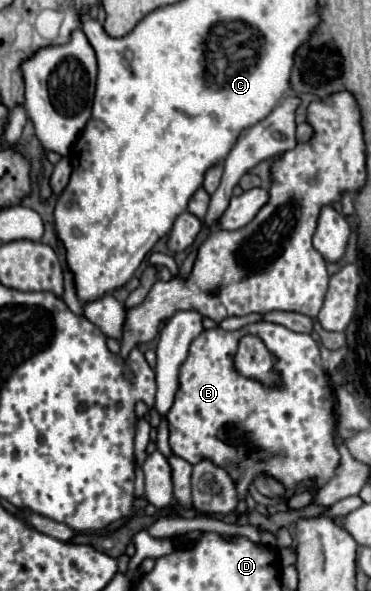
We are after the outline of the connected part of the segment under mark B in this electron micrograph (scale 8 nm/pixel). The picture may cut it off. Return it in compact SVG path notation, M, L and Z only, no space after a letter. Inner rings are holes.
M246 324L234 332L212 328L194 338L190 354L180 368L180 388L166 420L172 452L190 464L206 458L224 468L234 480L240 500L250 494L248 488L260 474L282 484L284 498L290 498L298 484L308 480L312 480L308 490L318 492L332 480L340 464L340 452L334 442L334 390L322 368L320 348L310 334L296 334L280 324ZM248 332L256 332L276 356L278 382L274 386L244 380L234 368L238 340Z

